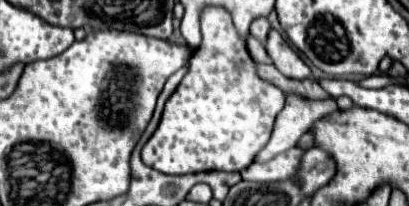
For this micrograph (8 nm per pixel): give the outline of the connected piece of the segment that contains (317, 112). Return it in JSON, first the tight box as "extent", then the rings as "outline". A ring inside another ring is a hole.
{"extent":[255,94,337,162],"outline":[[[286,94],[283,110],[279,112],[275,126],[277,128],[277,142],[267,144],[255,158],[255,162],[273,160],[277,154],[295,148],[299,138],[321,118],[333,114],[337,110],[337,102],[331,100],[307,100],[299,94]]]}

